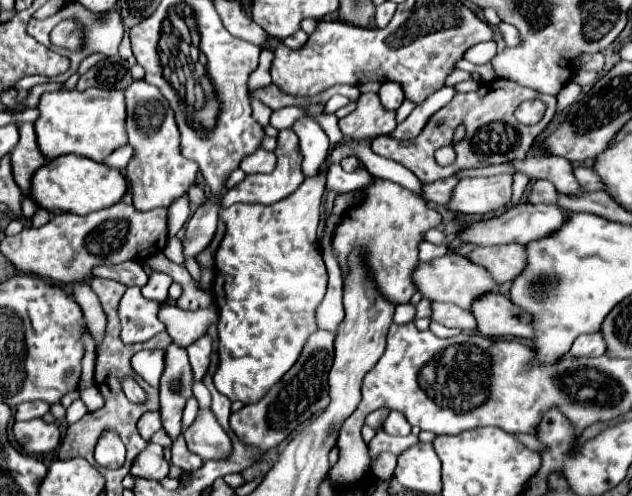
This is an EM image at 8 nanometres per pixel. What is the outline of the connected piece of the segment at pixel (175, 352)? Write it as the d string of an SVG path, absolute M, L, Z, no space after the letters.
M171 343L165 349L165 371L161 375L161 419L169 437L181 433L181 415L187 399L193 397L193 371L187 359L187 349Z

